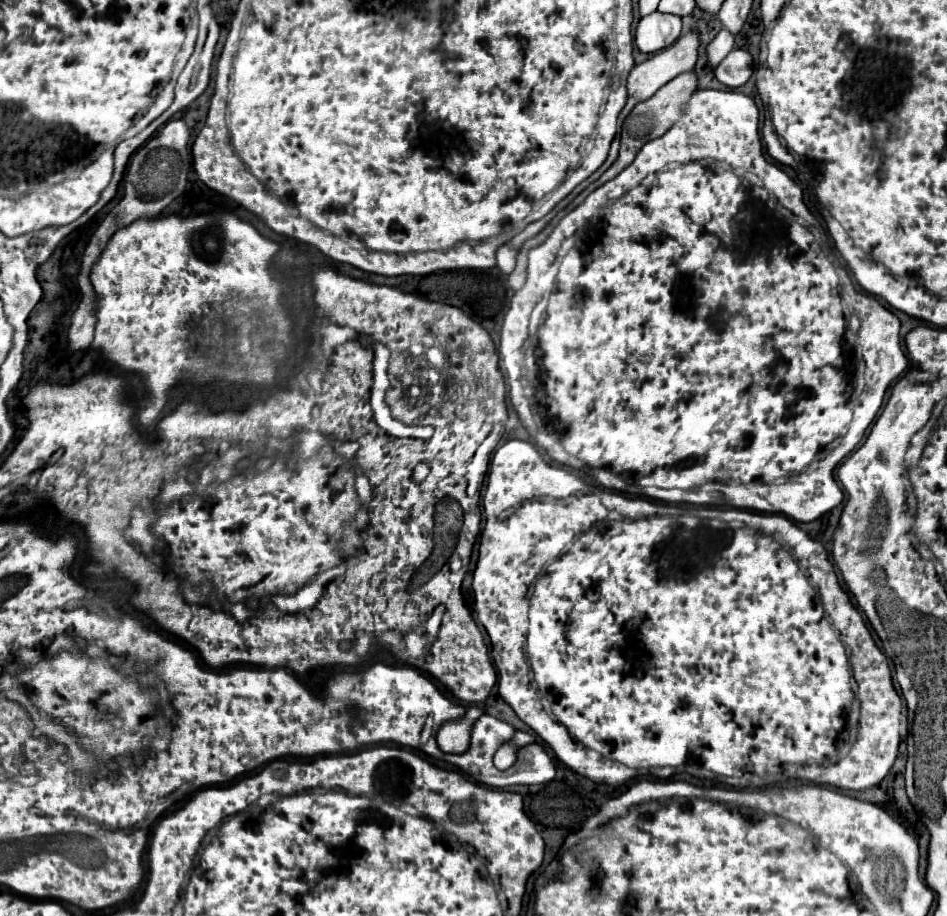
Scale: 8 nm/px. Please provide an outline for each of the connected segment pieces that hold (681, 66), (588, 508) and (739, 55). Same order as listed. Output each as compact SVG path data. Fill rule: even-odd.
M690 32L686 36L682 36L676 44L672 44L670 48L662 50L662 52L656 52L654 56L650 56L648 60L644 60L642 64L636 64L630 74L628 74L628 80L626 80L626 88L628 88L628 100L626 100L626 106L622 108L620 116L618 116L618 122L622 124L624 118L628 116L628 112L642 100L648 100L650 96L656 94L658 88L662 88L666 82L670 82L672 78L676 78L678 74L684 74L684 72L690 72L696 64L696 58L698 58L698 32Z
M588 485L590 488L562 488L562 498L548 498L548 496L544 496L544 498L534 498L531 500L524 500L524 502L520 502L518 504L518 508L510 508L510 512L502 512L502 516L498 516L498 520L486 520L486 528L484 528L484 532L482 532L482 540L480 540L480 558L478 558L478 566L476 566L476 570L474 570L474 582L472 582L472 588L474 588L474 602L476 602L476 614L478 614L478 620L482 622L482 626L486 628L486 632L488 632L488 636L492 638L492 658L494 658L494 664L496 664L496 672L498 672L498 690L500 690L500 696L508 702L508 704L514 704L512 708L514 708L514 712L522 718L522 721L527 724L541 739L543 742L548 744L554 752L556 752L556 758L562 762L562 764L566 764L568 768L572 768L574 772L578 772L578 774L582 774L582 776L586 776L586 778L590 778L590 780L594 780L594 782L604 782L604 784L610 784L610 786L620 786L620 784L624 784L628 778L634 778L634 776L638 776L640 772L650 772L650 776L656 776L656 778L670 778L670 776L674 776L674 774L678 774L678 772L688 772L688 774L692 774L692 776L698 776L700 778L700 770L704 770L704 774L720 774L720 778L730 778L732 780L732 786L736 786L736 788L762 788L762 786L766 786L766 784L772 784L772 782L766 782L766 780L770 780L770 778L776 778L776 776L780 776L778 772L782 770L782 764L784 764L784 770L782 772L786 772L786 764L806 764L806 766L802 766L802 768L806 768L806 780L808 782L816 782L816 784L836 784L836 786L840 786L840 788L844 788L844 790L866 790L866 788L872 788L872 786L876 786L886 774L888 774L888 770L892 768L892 764L894 764L894 760L896 760L896 754L898 754L898 744L900 744L900 734L898 734L898 720L900 720L900 708L902 708L902 700L900 700L900 696L898 696L898 692L894 690L894 686L892 686L892 678L890 678L890 666L888 666L888 658L878 650L878 646L876 646L876 642L874 642L874 638L872 638L872 634L870 634L870 630L866 628L866 624L864 624L864 620L862 620L862 616L858 614L858 610L852 606L852 602L850 602L850 596L842 590L842 586L836 582L836 572L834 572L834 568L832 568L832 564L830 564L830 560L828 560L828 552L824 550L824 546L820 544L820 542L816 542L816 540L812 540L804 530L800 530L796 524L792 524L792 522L788 522L786 518L774 518L774 516L766 516L766 514L760 514L760 516L754 516L754 520L752 522L748 522L752 516L748 516L748 512L744 512L744 510L736 510L735 508L715 508L712 506L698 506L691 507L689 504L668 504L657 501L652 501L647 498L642 497L634 497L634 500L626 500L624 496L620 496L620 494L616 494L616 492L608 492L608 490L600 490L600 488L592 485ZM678 508L686 508L684 512L682 512L682 516L678 516ZM608 510L618 510L620 514L622 514L622 520L612 520L612 522L608 522L606 524L606 528L590 528L596 520L600 522L600 520L604 520L606 518L606 514L608 514ZM733 520L740 520L744 526L748 526L748 528L733 528ZM766 532L770 532L770 534L778 534L778 540L774 538L774 536L770 536L770 534L766 534ZM818 594L820 594L820 598L822 598L822 602L824 602L824 610L826 610L826 616L834 622L834 626L840 630L840 636L842 636L842 642L850 648L850 662L852 662L852 674L854 674L854 680L856 680L856 700L860 702L860 720L858 720L858 736L856 736L856 740L854 740L854 744L852 744L852 748L850 748L850 752L848 752L848 756L846 758L842 758L840 762L836 762L836 764L828 764L828 760L838 760L840 756L838 756L838 746L840 746L840 742L842 742L842 738L844 738L844 734L846 734L846 724L848 724L848 710L850 710L850 706L852 706L852 702L854 702L854 692L852 692L852 684L850 684L850 666L848 666L848 656L846 656L846 648L842 646L842 642L838 640L838 636L836 636L836 632L830 628L830 624L824 620L824 610L822 610L822 606L818 606ZM536 684L538 684L538 688L540 688L540 692L542 692L542 698L544 698L544 704L546 704L546 710L556 718L551 718L548 715L548 712L542 708L542 704L540 704L540 698L538 698L538 688L536 688Z
M742 48L732 50L718 64L718 68L714 70L714 76L718 82L722 82L728 88L738 88L746 84L748 78L752 76L752 56Z

